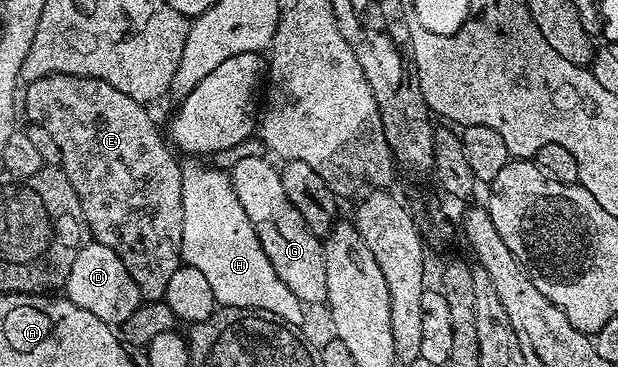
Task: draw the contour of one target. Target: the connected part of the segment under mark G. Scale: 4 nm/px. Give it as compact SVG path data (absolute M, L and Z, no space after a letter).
M245 156L235 161L231 167L233 189L282 282L301 300L302 305L324 305L328 301L328 290L322 237L308 228L303 214L291 204L291 199L287 198L283 190L283 178L278 165L272 159L269 160L261 156Z

